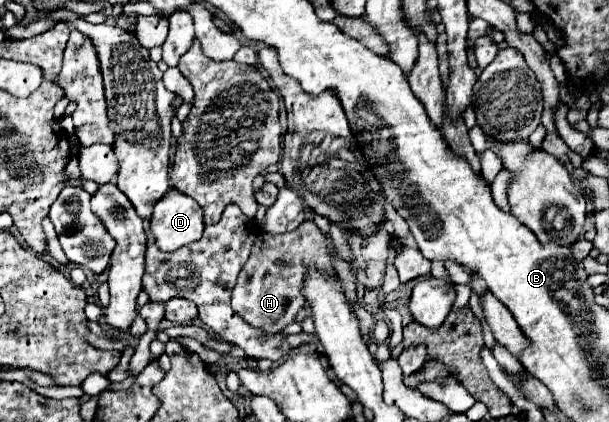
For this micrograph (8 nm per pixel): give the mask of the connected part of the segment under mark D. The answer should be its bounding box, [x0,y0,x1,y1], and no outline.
[149,191,203,251]

